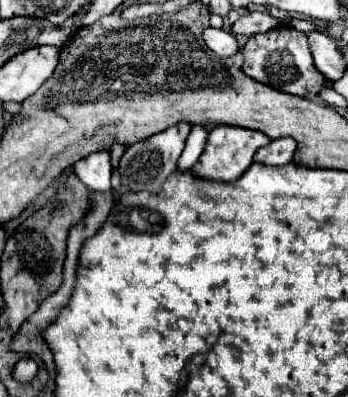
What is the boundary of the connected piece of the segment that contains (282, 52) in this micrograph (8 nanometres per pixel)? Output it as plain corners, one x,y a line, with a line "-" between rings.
277,26
265,34
251,36
243,48
243,56
245,56
243,72
247,76
251,76
253,80
267,84
275,90
283,90
287,94
313,98
313,96
317,96
319,88
327,82
319,72
315,72
315,66
313,66
311,54
309,54
307,36
303,32
297,32
295,28

